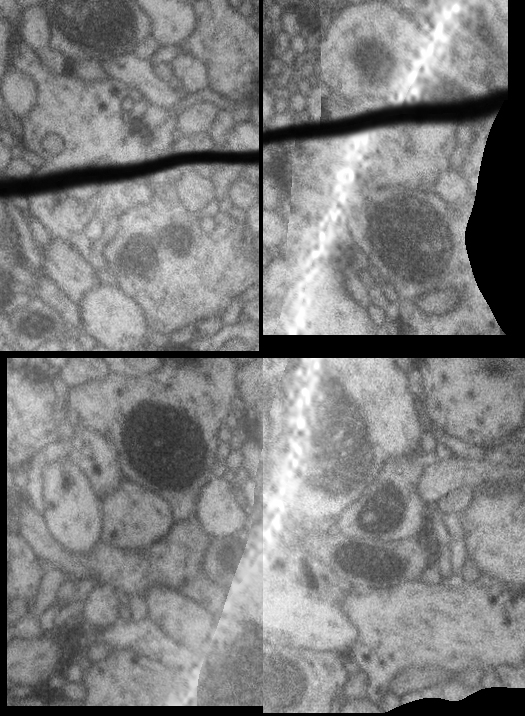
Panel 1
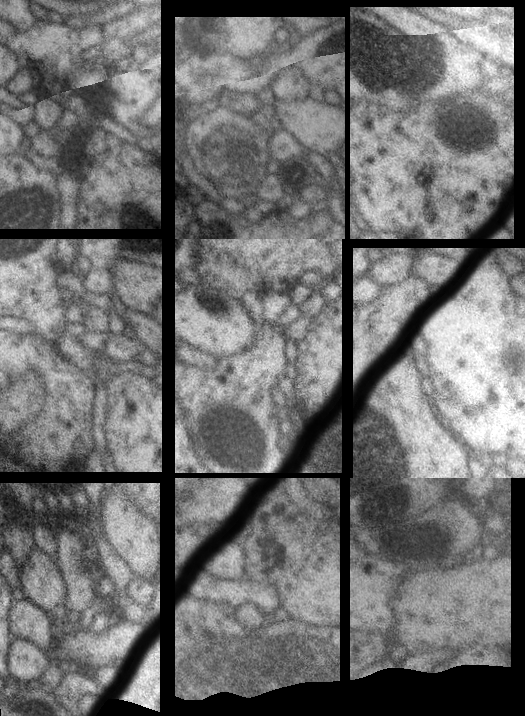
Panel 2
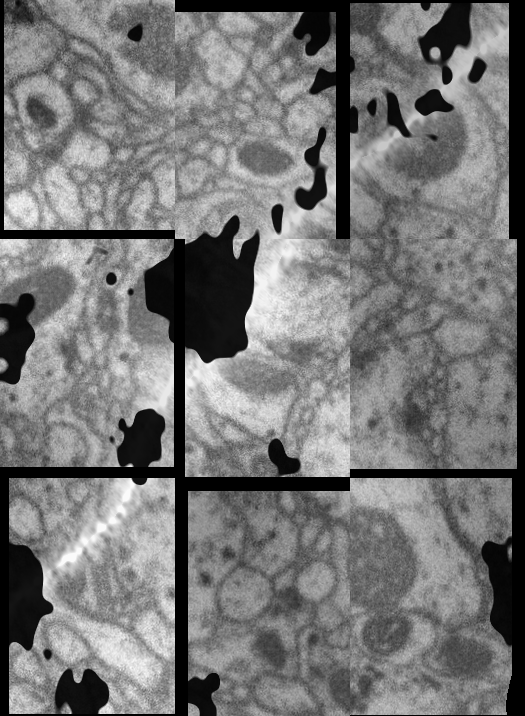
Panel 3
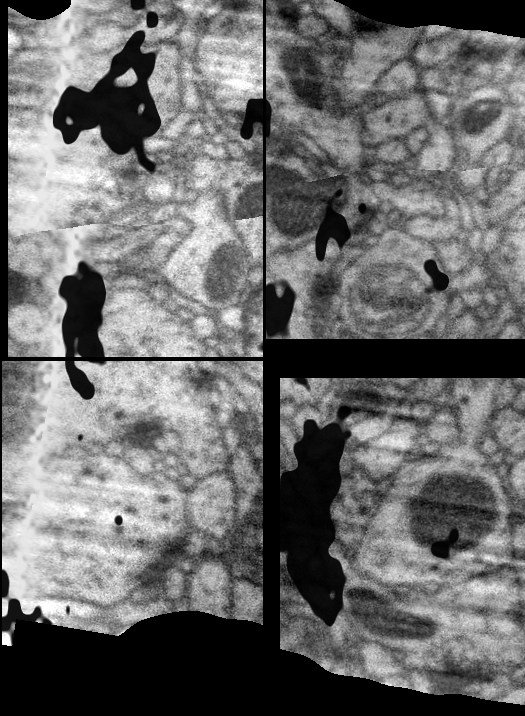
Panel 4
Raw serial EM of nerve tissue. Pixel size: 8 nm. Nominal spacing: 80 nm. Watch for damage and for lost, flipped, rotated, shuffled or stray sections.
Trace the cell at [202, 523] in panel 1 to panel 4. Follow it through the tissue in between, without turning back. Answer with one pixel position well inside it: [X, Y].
[25, 323]

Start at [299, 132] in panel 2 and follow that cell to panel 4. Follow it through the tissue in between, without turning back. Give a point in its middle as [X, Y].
[383, 455]

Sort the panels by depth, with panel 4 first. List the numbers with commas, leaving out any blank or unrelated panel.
4, 3, 2, 1

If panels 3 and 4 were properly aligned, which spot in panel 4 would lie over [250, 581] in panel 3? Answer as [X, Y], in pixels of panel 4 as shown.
[43, 253]

